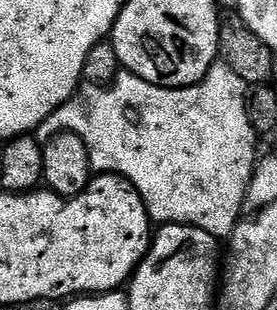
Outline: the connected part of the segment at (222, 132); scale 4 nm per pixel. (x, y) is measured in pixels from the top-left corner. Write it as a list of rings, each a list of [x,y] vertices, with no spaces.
[[[214,63],[204,81],[186,89],[164,89],[128,71],[118,73],[109,85],[78,88],[72,99],[36,129],[35,136],[44,143],[57,133],[74,133],[83,139],[94,174],[118,173],[126,177],[139,191],[150,222],[231,231],[242,220],[249,181],[259,160],[259,135],[249,122],[246,83],[229,65]]]

